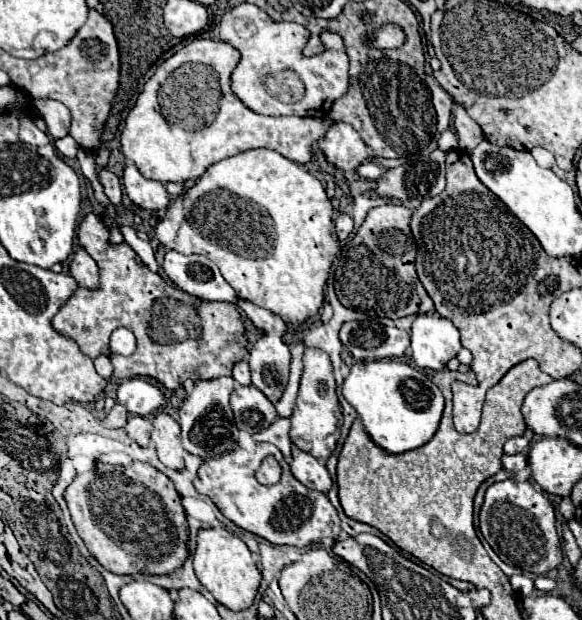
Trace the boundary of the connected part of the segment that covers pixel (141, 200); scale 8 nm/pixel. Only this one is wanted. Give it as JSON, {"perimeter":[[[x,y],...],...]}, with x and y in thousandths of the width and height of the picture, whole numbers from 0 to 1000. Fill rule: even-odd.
{"perimeter":[[[220,263],[213,269],[210,298],[216,315],[227,321],[227,327],[241,331],[244,337],[285,337],[292,327],[292,315],[285,302],[275,292],[251,289],[230,263]]]}

